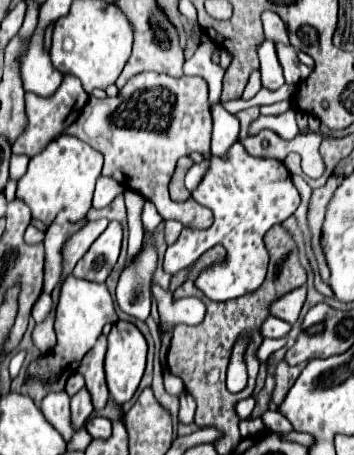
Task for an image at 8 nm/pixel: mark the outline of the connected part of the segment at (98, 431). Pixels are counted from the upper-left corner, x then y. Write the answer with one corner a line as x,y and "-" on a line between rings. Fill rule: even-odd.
96,416
86,424
86,430
94,438
108,438
108,436
112,436
112,420
104,418
104,416

